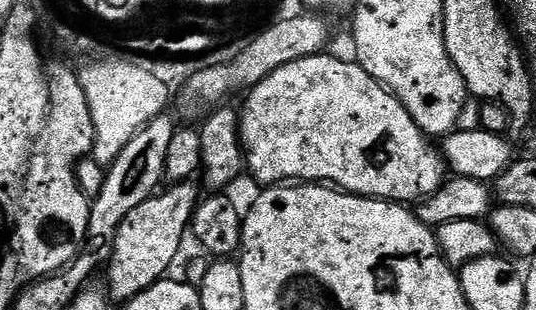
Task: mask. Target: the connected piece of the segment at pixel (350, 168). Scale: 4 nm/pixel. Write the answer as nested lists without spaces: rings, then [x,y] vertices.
[[[318,54],[308,56],[299,62],[291,62],[279,70],[275,70],[263,82],[259,82],[254,88],[248,89],[245,100],[245,109],[239,112],[241,125],[241,146],[245,150],[245,163],[248,175],[253,175],[261,183],[261,186],[281,186],[286,182],[324,182],[329,186],[336,186],[340,191],[348,192],[354,196],[367,196],[375,200],[388,200],[390,202],[420,202],[427,196],[433,196],[440,190],[447,179],[447,166],[442,155],[432,148],[430,137],[419,130],[419,126],[407,114],[388,88],[383,87],[378,80],[371,78],[367,70],[363,70],[360,64],[340,60],[330,54]]]

